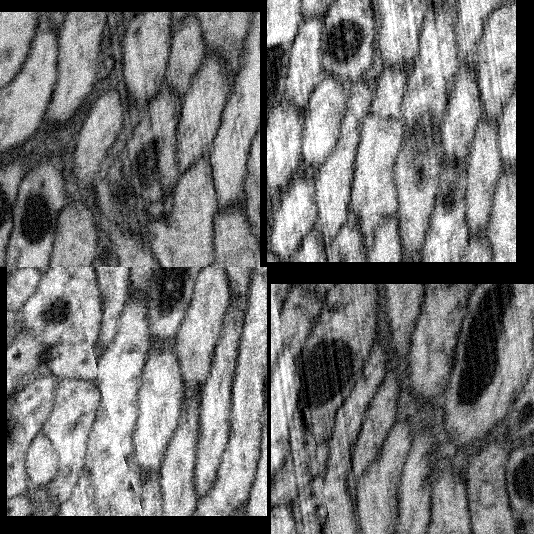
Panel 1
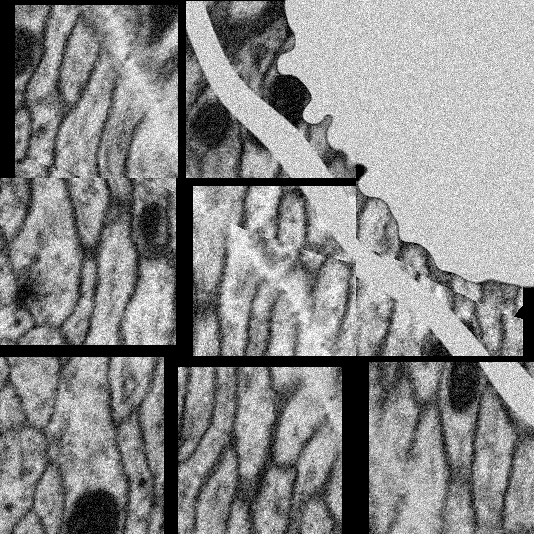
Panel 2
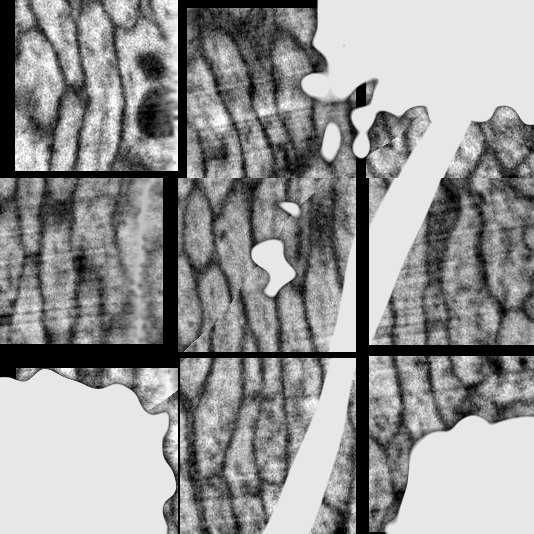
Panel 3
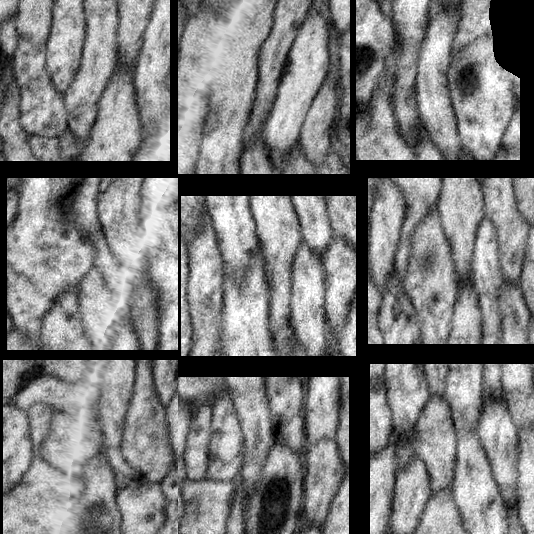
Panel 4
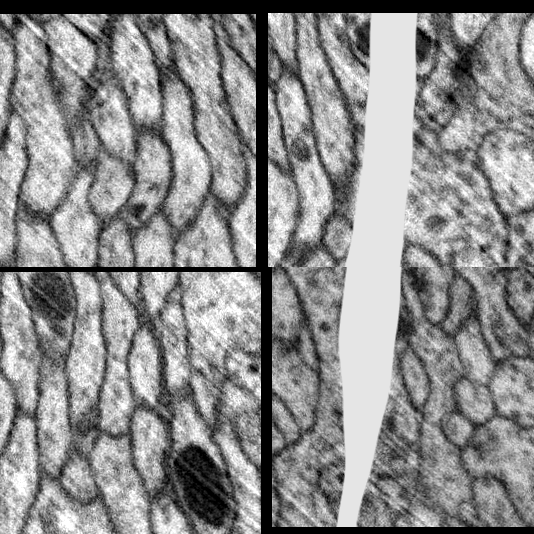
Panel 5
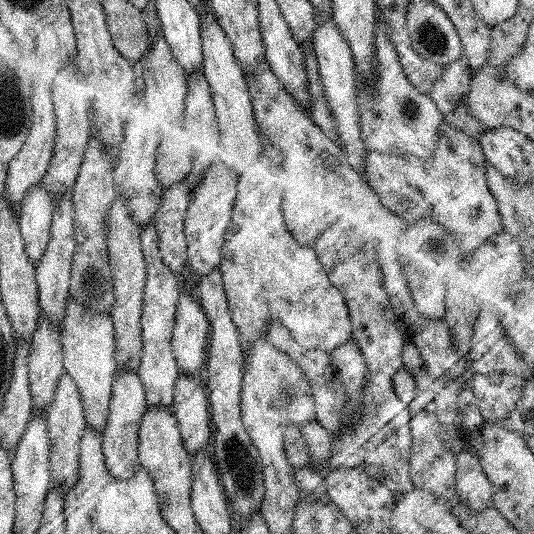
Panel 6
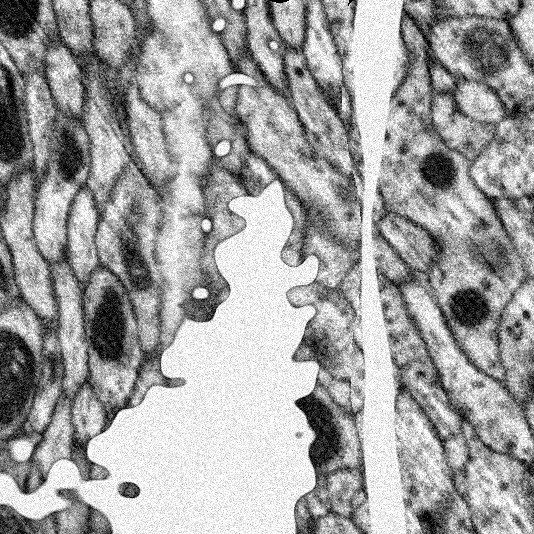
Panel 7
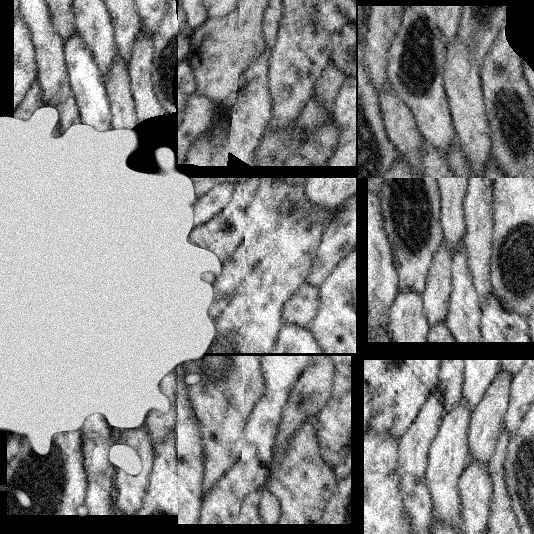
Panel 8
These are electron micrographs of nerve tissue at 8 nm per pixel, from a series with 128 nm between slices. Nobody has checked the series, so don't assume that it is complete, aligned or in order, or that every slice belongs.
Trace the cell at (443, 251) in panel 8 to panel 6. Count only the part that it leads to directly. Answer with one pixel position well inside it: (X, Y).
(64, 421)

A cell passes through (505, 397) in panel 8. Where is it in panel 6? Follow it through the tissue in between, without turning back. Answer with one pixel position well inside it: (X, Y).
(172, 162)

